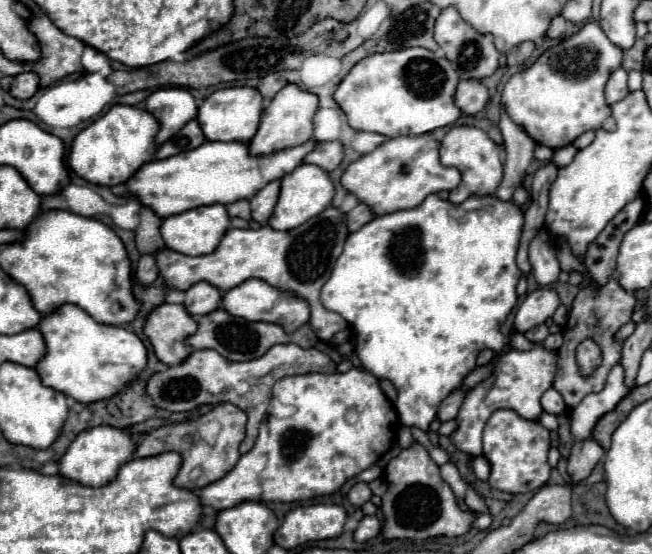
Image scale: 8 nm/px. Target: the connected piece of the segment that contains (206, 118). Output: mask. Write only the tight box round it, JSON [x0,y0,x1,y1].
[196,88,262,142]

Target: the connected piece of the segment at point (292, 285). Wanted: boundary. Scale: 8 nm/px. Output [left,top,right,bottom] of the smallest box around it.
[154,206,348,342]

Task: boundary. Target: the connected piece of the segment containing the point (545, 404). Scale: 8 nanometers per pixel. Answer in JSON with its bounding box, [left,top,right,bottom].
[540,388,566,414]

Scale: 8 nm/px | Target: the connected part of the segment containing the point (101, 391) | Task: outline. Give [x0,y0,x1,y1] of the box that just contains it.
[34,304,146,404]

